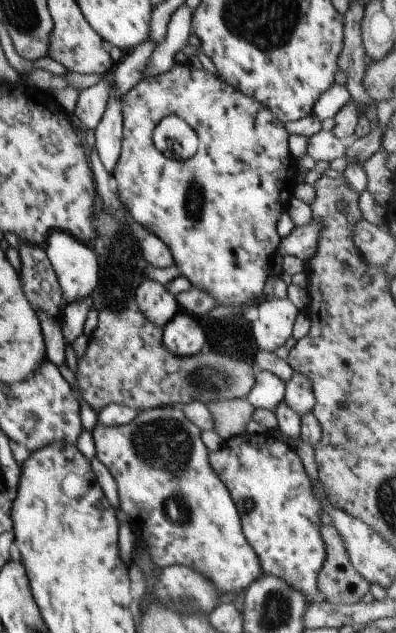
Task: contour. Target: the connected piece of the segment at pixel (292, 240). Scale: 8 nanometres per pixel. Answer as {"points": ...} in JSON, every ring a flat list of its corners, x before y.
{"points":[[314,220,302,227,294,226,292,233,280,239,280,245,276,251,282,256,294,255,307,263,316,253,320,231,322,231,322,225]]}

